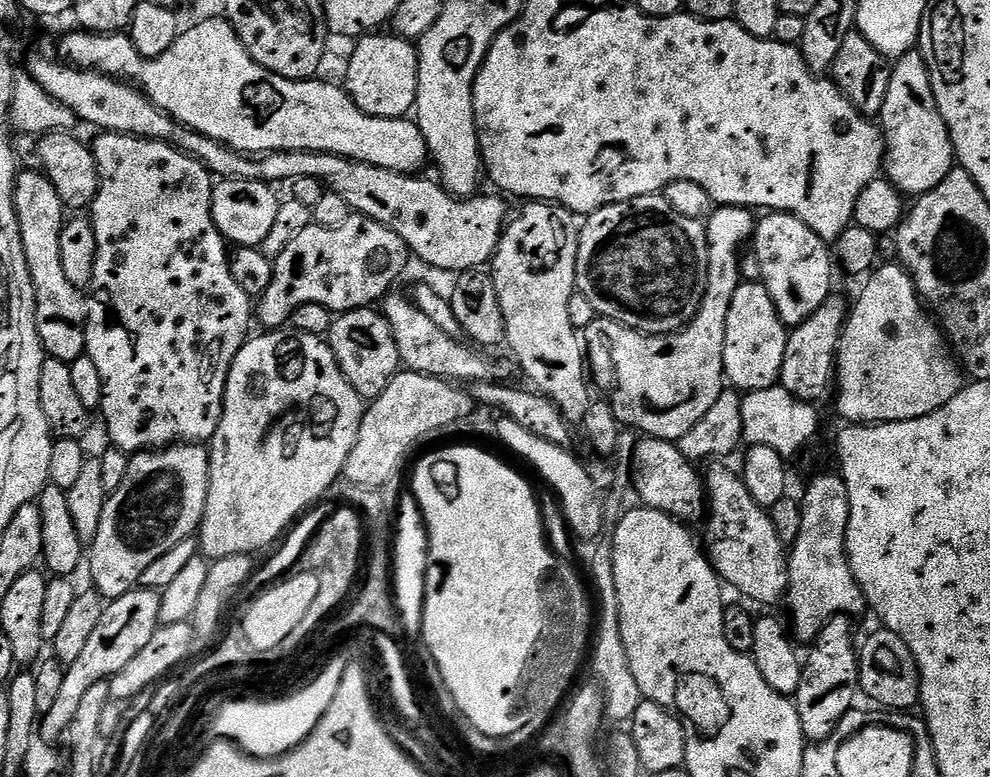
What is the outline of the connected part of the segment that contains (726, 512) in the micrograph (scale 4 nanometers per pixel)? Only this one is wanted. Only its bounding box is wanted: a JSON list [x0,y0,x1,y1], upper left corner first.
[706,468,788,604]

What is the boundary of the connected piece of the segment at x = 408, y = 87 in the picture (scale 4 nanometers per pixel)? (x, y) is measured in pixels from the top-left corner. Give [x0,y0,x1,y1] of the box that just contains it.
[346,34,418,118]

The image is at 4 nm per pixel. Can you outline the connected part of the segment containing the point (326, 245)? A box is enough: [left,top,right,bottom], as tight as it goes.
[258,214,410,330]

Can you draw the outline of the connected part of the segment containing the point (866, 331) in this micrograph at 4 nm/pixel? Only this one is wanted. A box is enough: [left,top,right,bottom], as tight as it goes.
[835,262,962,425]

